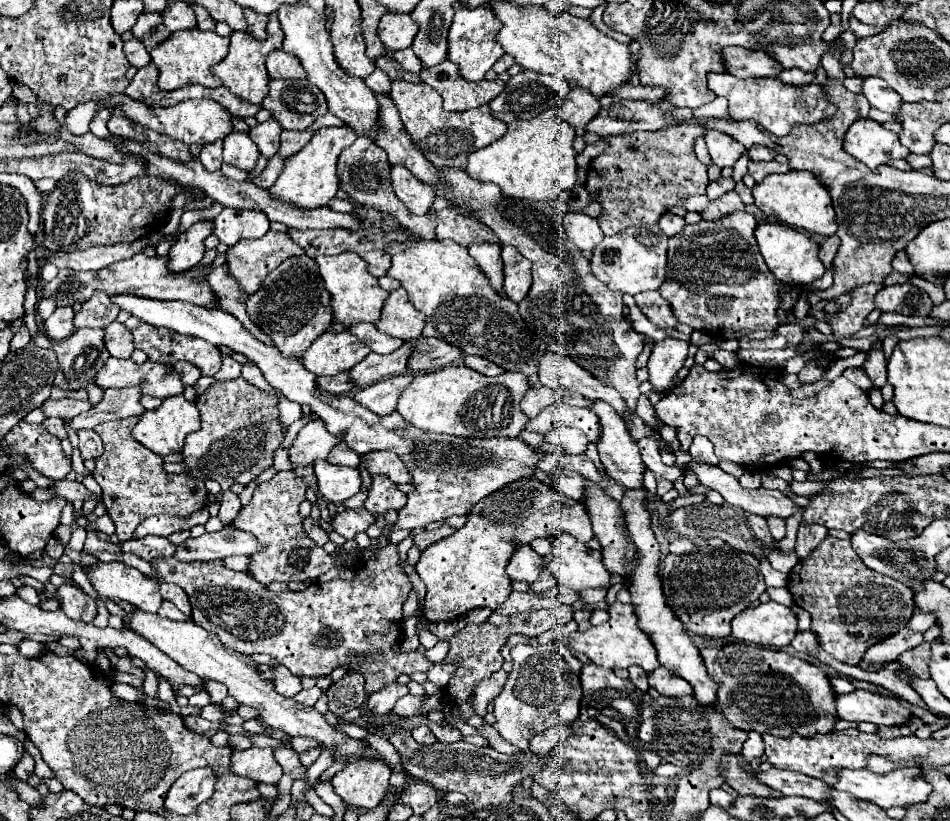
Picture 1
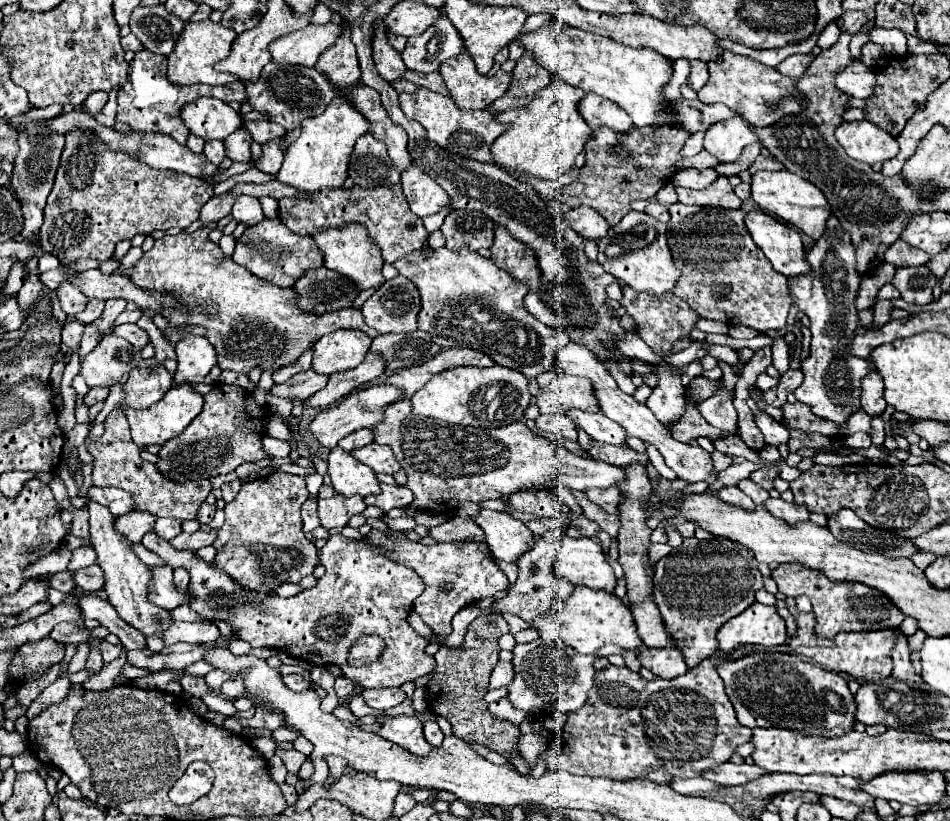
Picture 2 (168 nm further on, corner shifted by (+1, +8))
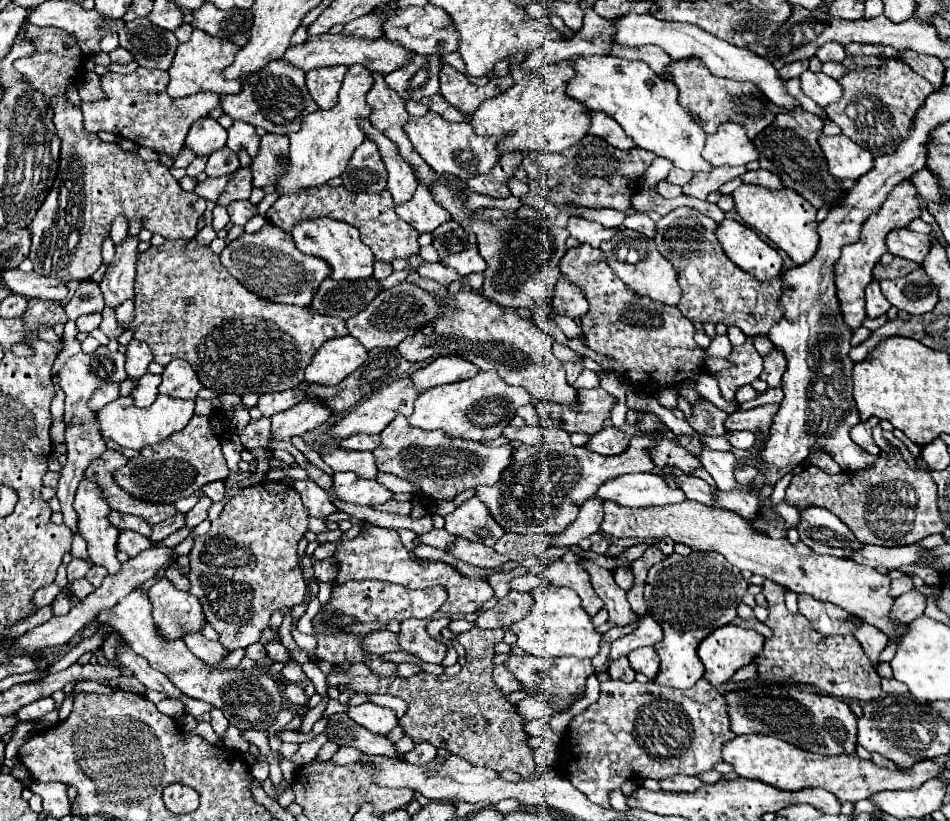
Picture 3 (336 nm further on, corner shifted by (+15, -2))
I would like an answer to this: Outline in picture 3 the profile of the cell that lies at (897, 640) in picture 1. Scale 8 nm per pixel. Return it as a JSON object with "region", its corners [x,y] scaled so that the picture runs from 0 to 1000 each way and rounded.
{"region":[[[814,706],[803,709],[809,750],[805,760],[814,775],[805,777],[803,792],[793,801],[799,831],[809,833],[852,833],[866,848],[894,850],[904,855],[923,853],[927,848],[927,826],[923,823],[917,804],[911,799],[906,784],[898,775],[864,775],[843,748],[833,748],[826,741],[824,716]]]}

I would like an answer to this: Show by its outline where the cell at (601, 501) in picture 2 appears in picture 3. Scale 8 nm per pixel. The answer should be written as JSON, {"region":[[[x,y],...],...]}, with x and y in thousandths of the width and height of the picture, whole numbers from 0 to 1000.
{"region":[[[643,609],[637,611],[637,636],[633,638],[633,646],[643,650],[645,655],[662,655],[662,653],[673,653],[673,655],[706,655],[708,660],[717,660],[721,665],[725,665],[727,670],[753,670],[757,675],[761,675],[765,680],[765,685],[778,694],[788,694],[791,699],[799,699],[803,704],[809,704],[818,711],[822,711],[824,716],[837,721],[837,724],[852,724],[860,731],[866,733],[877,733],[883,741],[892,743],[896,750],[902,750],[904,755],[911,755],[913,760],[921,762],[923,767],[927,767],[934,775],[940,772],[948,772],[948,767],[942,765],[942,760],[934,753],[936,743],[940,738],[940,728],[934,726],[936,721],[936,704],[932,699],[925,699],[923,694],[915,692],[915,689],[906,689],[900,685],[894,685],[889,680],[879,680],[879,677],[860,677],[856,670],[852,670],[852,665],[847,665],[845,660],[841,663],[831,663],[831,658],[814,658],[805,650],[797,650],[788,636],[780,629],[776,629],[774,624],[767,621],[755,621],[736,611],[727,611],[721,609],[717,614],[706,614],[706,616],[683,616],[683,619],[658,619],[652,616]]]}

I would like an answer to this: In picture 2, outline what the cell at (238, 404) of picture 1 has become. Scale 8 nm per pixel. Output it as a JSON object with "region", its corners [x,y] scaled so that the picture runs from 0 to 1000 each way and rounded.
{"region":[[[228,465],[214,485],[216,492],[212,504],[188,531],[172,541],[167,551],[169,560],[165,563],[165,570],[184,587],[241,577],[256,563],[273,563],[281,558],[275,536],[277,514],[281,514],[283,502],[266,485],[264,477],[258,477],[254,470]]]}

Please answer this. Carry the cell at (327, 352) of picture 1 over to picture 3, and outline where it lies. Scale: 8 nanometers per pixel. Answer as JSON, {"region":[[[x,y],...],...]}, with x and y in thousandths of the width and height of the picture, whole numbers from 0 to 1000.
{"region":[[[372,409],[346,414],[338,421],[338,426],[334,426],[329,441],[321,451],[321,463],[334,468],[355,468],[376,451],[386,438],[386,431],[388,426]]]}

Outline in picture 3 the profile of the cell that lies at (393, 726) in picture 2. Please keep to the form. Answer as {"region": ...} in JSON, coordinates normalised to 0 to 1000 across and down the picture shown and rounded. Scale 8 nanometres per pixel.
{"region":[[[365,867],[351,870],[346,875],[346,882],[342,887],[342,896],[346,904],[353,904],[355,909],[372,909],[378,911],[384,918],[397,918],[397,921],[407,921],[407,923],[418,923],[416,909],[407,896],[397,896],[376,879],[372,879]]]}

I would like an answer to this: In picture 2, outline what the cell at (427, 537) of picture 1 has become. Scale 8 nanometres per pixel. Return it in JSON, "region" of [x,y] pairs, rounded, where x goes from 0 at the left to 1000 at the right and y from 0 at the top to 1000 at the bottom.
{"region":[[[477,629],[471,636],[454,643],[452,653],[458,660],[479,660],[479,658],[502,658],[502,660],[508,660],[511,658],[508,646],[496,631],[485,631],[485,629]]]}

